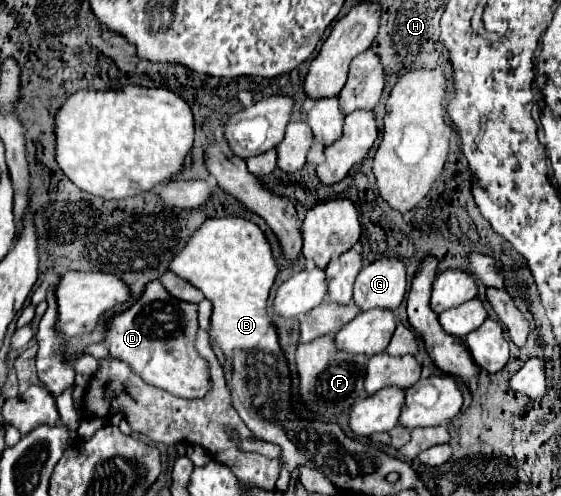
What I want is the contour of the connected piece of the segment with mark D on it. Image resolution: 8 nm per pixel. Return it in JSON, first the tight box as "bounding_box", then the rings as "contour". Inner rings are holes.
{"bounding_box":[104,280,212,398],"contour":[[[154,280],[146,286],[142,298],[134,306],[116,316],[104,344],[108,346],[110,356],[126,362],[148,384],[180,398],[204,398],[212,388],[212,380],[208,360],[196,352],[196,310],[198,304],[176,300],[158,280]],[[182,340],[186,340],[188,348],[180,346]]]}

